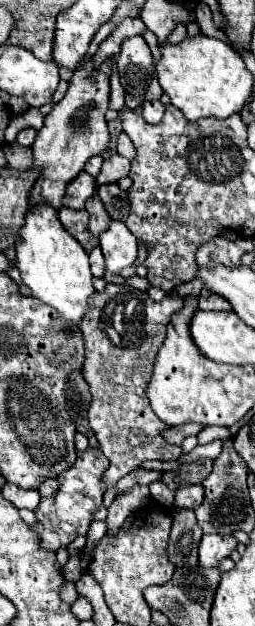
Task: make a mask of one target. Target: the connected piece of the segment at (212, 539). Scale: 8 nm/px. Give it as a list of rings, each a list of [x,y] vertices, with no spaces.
[[[203,535],[199,545],[199,563],[203,567],[217,567],[221,559],[229,557],[237,547],[237,539],[233,535]]]

